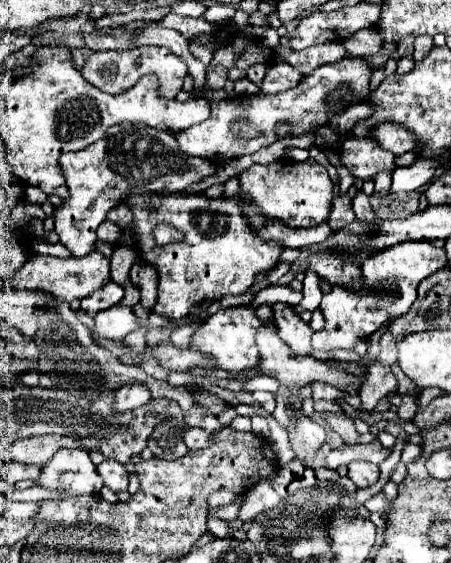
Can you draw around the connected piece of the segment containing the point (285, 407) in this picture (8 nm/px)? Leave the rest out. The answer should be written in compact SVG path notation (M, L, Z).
M263 325L257 331L257 347L259 347L259 353L261 353L261 369L263 369L263 373L269 375L269 377L275 377L279 381L279 389L275 391L277 407L273 411L273 417L277 419L277 423L283 429L287 429L289 443L291 443L291 447L293 447L295 453L309 453L309 457L315 455L317 449L325 443L325 429L319 427L313 419L305 417L299 411L301 409L299 387L305 385L305 383L311 383L311 381L323 381L323 383L339 387L339 391L345 391L347 387L353 387L353 383L357 383L357 377L351 375L351 373L345 373L345 371L337 371L337 369L325 365L323 361L319 363L313 357L293 357L291 351L289 351L289 347L277 335L275 325Z

